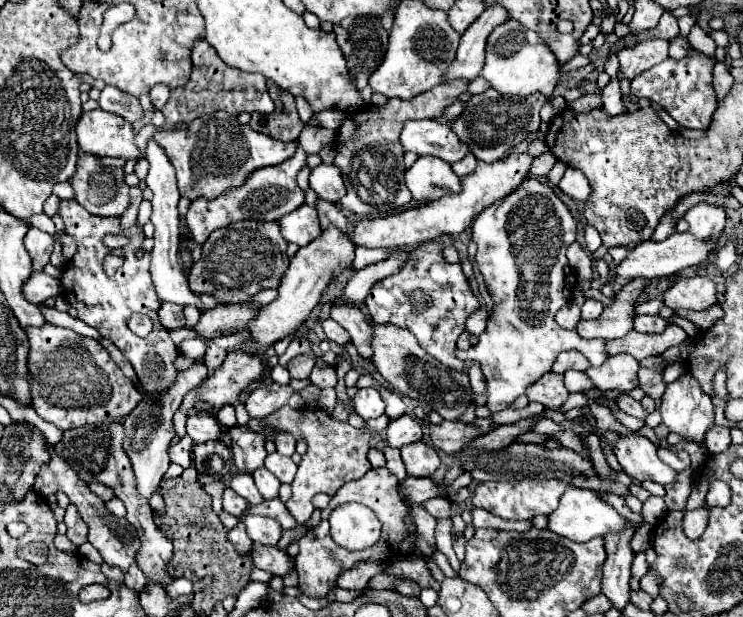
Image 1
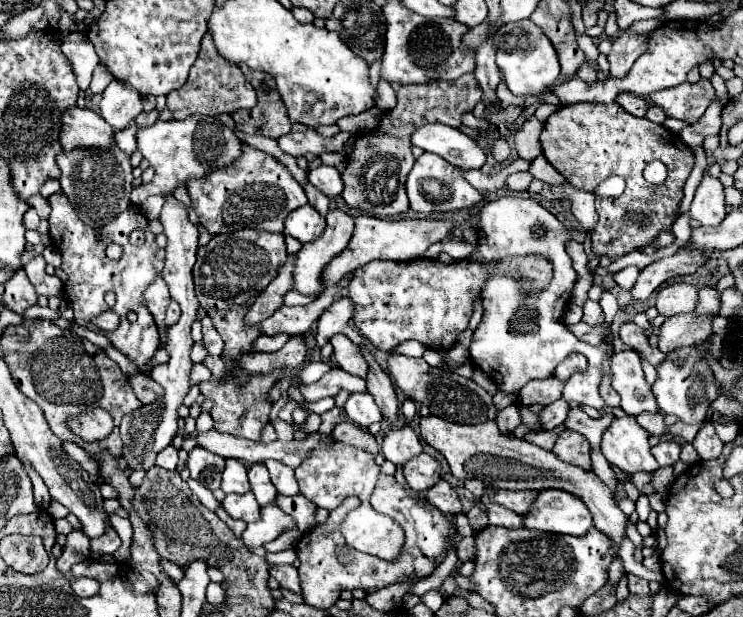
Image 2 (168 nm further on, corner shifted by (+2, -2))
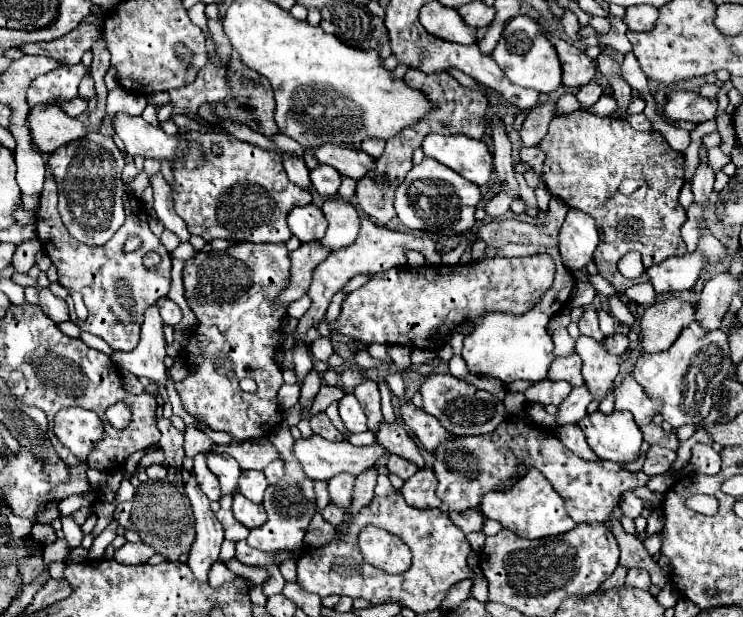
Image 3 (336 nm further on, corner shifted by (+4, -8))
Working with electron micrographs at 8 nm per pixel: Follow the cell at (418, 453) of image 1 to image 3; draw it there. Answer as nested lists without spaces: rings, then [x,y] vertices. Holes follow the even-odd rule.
[[[420,469],[402,485],[400,493],[404,495],[404,501],[414,509],[432,509],[442,505],[442,501],[436,497],[436,477],[432,469]]]

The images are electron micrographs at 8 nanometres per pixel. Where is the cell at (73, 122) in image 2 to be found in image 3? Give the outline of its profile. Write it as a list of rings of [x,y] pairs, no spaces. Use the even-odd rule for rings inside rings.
[[[36,105],[28,113],[30,137],[40,153],[54,153],[58,147],[76,141],[88,133],[80,119],[68,117],[56,105]]]

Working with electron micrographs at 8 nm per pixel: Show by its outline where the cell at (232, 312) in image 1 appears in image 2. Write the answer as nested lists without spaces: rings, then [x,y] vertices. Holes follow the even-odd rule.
[[[294,255],[288,257],[286,265],[278,271],[276,279],[256,297],[250,309],[246,309],[246,323],[256,325],[270,317],[278,307],[282,307],[282,295],[290,291],[292,285],[292,265],[294,265]]]

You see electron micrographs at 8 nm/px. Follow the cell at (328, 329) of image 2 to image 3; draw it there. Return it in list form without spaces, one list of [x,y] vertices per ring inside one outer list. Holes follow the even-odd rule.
[[[318,337],[318,339],[310,345],[310,349],[312,349],[312,355],[314,355],[316,359],[320,359],[320,361],[328,361],[328,357],[332,355],[332,345],[330,345],[330,341],[324,339],[324,337]]]

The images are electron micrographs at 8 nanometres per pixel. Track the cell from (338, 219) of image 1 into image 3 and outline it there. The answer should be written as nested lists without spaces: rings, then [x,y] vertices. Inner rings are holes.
[[[284,153],[282,155],[282,163],[284,163],[284,169],[288,173],[288,179],[300,187],[310,187],[310,177],[308,177],[308,167],[304,163],[302,157],[298,155],[290,155],[290,153]]]

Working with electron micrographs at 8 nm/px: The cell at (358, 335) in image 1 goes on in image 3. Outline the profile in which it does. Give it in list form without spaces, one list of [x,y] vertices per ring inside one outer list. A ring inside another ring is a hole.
[[[382,423],[380,431],[376,435],[376,441],[388,449],[388,453],[394,453],[398,457],[404,457],[406,461],[412,461],[418,469],[424,469],[424,457],[420,455],[420,449],[416,447],[414,439],[400,427],[398,423]]]

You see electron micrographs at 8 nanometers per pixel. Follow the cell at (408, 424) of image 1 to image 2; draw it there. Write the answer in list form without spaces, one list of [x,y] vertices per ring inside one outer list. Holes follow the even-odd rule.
[[[408,425],[390,427],[384,433],[382,453],[394,465],[404,465],[410,457],[418,455],[420,451],[422,451],[422,443],[420,443],[418,435]]]

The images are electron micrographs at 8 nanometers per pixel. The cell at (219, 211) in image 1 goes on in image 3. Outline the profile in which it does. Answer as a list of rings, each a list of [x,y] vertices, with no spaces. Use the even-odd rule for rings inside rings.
[[[190,131],[184,133],[182,137],[188,137],[188,141],[192,141],[192,153],[188,153],[184,161],[176,161],[176,165],[172,167],[174,173],[172,199],[174,199],[176,213],[184,219],[192,235],[200,235],[204,241],[230,239],[234,243],[242,243],[242,241],[286,243],[292,237],[290,229],[286,227],[286,215],[290,213],[290,209],[298,205],[308,205],[312,201],[312,195],[310,191],[300,189],[298,185],[292,185],[292,181],[288,181],[282,167],[282,157],[276,151],[266,151],[262,147],[238,141],[230,135]],[[196,145],[204,149],[204,161],[200,161],[200,153],[196,153]],[[212,145],[220,145],[222,153],[214,155]]]

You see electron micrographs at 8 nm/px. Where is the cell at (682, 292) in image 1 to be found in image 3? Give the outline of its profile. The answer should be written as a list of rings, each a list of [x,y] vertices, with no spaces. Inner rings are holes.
[[[680,299],[650,305],[640,319],[640,345],[644,353],[668,349],[680,331],[694,321],[694,307]]]

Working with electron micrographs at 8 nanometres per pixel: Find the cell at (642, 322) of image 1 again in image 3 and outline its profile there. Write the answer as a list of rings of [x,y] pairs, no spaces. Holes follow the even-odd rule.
[[[614,333],[614,335],[606,337],[602,343],[604,343],[604,347],[608,349],[608,353],[620,355],[620,353],[624,353],[626,347],[628,347],[628,337],[622,335],[622,333]]]

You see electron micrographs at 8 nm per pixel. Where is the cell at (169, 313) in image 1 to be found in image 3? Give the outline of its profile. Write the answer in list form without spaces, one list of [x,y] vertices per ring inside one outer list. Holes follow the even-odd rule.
[[[166,299],[164,303],[162,303],[162,307],[160,307],[160,315],[164,317],[164,323],[166,325],[176,325],[176,323],[180,323],[180,319],[182,319],[182,311],[180,311],[180,307],[172,301],[172,299]]]

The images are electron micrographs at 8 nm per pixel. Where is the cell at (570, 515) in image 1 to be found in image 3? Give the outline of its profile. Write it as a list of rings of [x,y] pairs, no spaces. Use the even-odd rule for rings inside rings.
[[[530,469],[512,487],[512,491],[508,489],[508,491],[502,491],[502,493],[500,491],[486,493],[484,499],[482,499],[480,511],[488,519],[502,523],[502,527],[510,529],[512,533],[516,533],[518,537],[524,537],[524,539],[542,539],[542,537],[548,537],[548,535],[560,535],[560,533],[566,533],[566,531],[576,527],[576,523],[564,511],[562,497],[556,491],[552,491],[552,485],[536,469]]]

